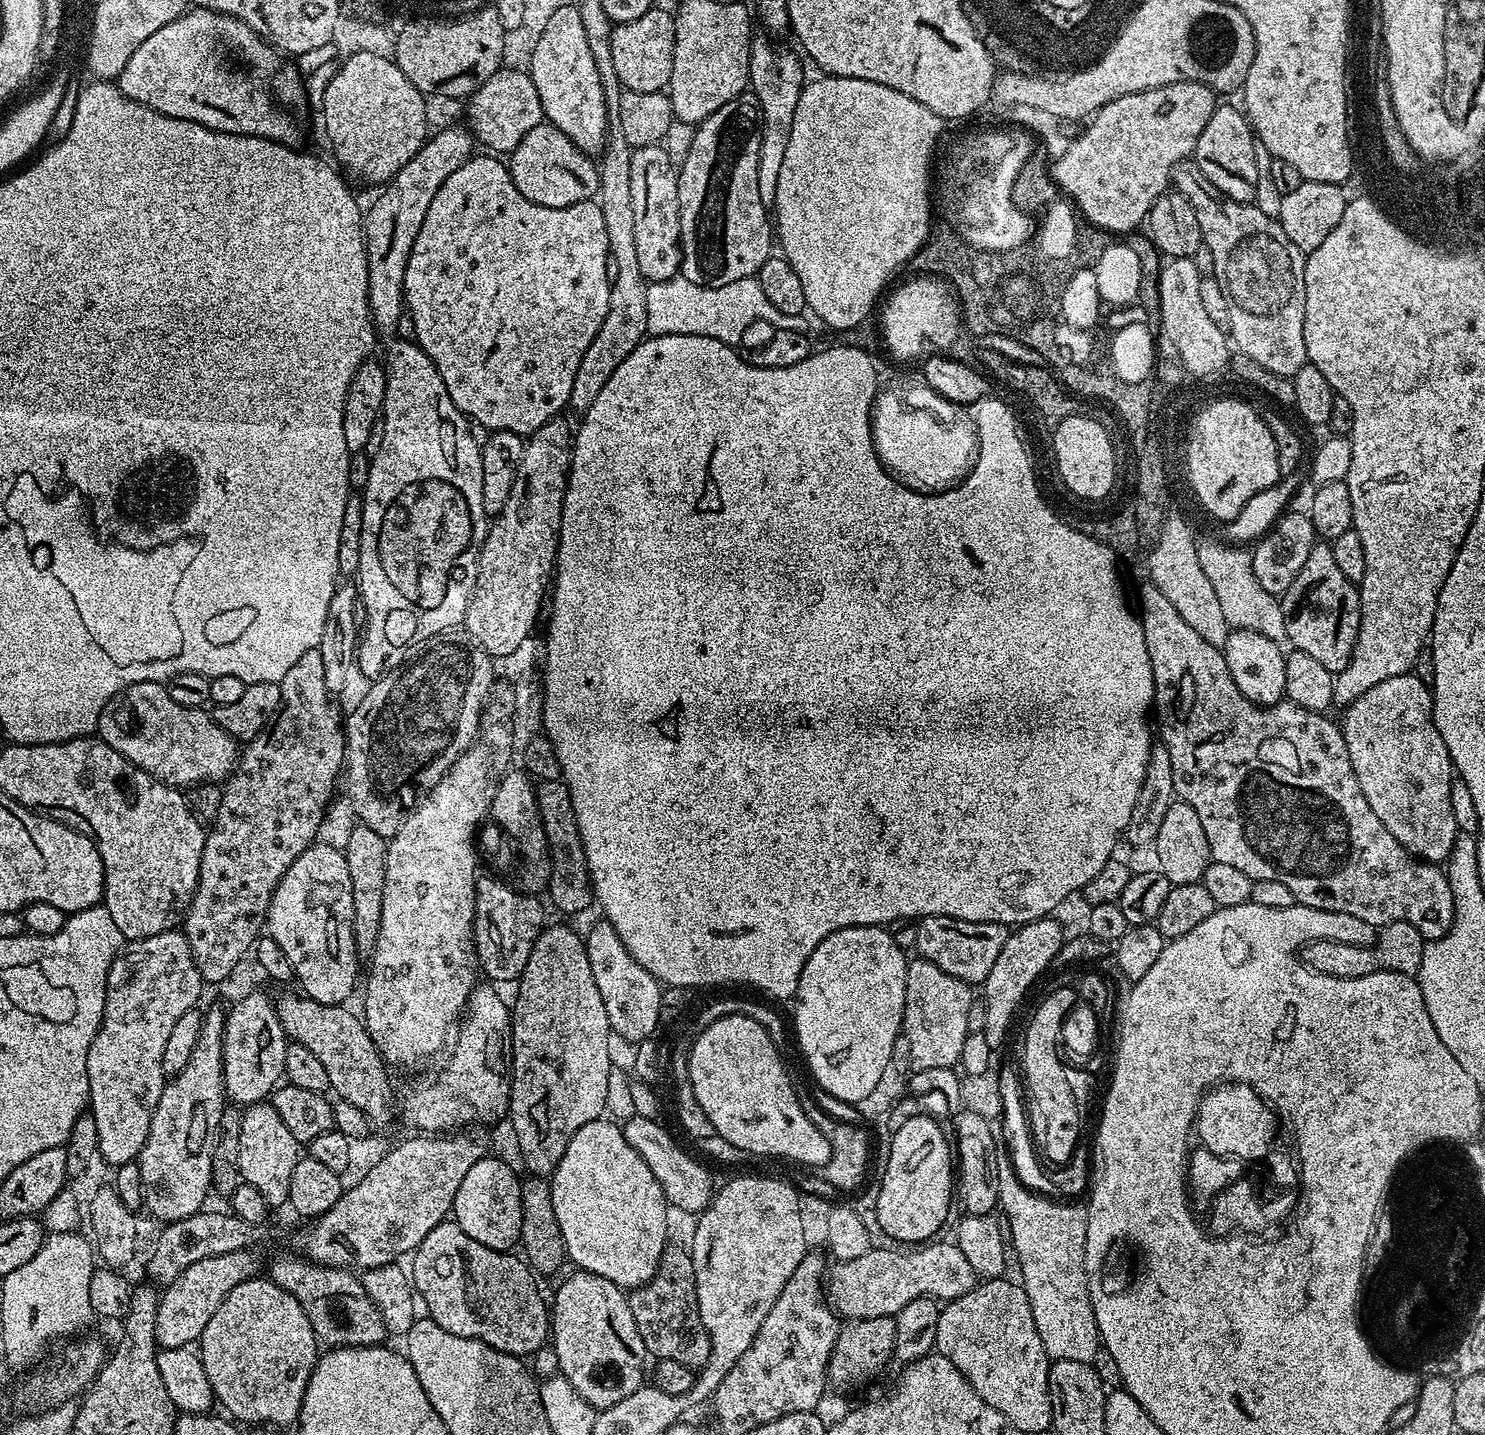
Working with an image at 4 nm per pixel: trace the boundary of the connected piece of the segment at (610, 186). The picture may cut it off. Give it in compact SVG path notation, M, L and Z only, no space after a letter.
M605 91L606 122L608 138L604 141L604 151L598 160L600 169L600 190L598 203L602 210L602 222L606 222L606 238L608 239L608 255L614 275L610 283L610 306L606 310L606 318L594 334L594 342L586 346L586 354L582 354L582 362L578 362L578 374L574 374L574 386L570 390L568 408L582 414L594 406L594 398L598 398L602 386L610 379L610 374L626 362L626 358L649 335L646 318L646 294L649 281L644 279L642 270L638 270L638 254L634 247L634 201L630 195L630 162L633 149L626 142L626 134L622 134L622 118L620 117L620 92Z

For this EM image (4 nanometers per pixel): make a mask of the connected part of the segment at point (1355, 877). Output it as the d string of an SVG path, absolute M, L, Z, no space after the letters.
M1146 583L1144 589L1140 592L1140 608L1138 604L1138 615L1140 618L1140 625L1142 626L1142 634L1146 642L1146 650L1150 654L1150 666L1154 674L1154 690L1156 691L1156 698L1154 701L1154 720L1158 725L1158 736L1165 747L1168 748L1170 754L1170 763L1173 766L1173 790L1175 795L1181 801L1188 803L1194 808L1195 813L1198 814L1199 821L1202 822L1202 827L1206 832L1206 839L1209 842L1209 854L1213 861L1218 863L1226 863L1227 865L1235 866L1237 870L1242 870L1246 873L1250 880L1261 880L1262 878L1274 878L1274 882L1283 882L1290 890L1290 894L1294 894L1297 904L1305 904L1311 908L1318 910L1334 910L1342 914L1351 914L1353 918L1362 918L1362 922L1371 924L1373 926L1383 926L1390 922L1410 922L1410 926L1414 926L1414 930L1418 930L1418 934L1422 934L1425 941L1437 940L1442 938L1450 930L1450 926L1454 922L1454 894L1450 894L1450 882L1443 867L1427 863L1423 860L1417 860L1415 856L1404 849L1398 842L1398 838L1394 838L1394 834L1390 834L1390 830L1386 830L1386 826L1382 826L1382 821L1378 819L1378 814L1374 814L1374 810L1370 810L1370 802L1366 802L1366 794L1362 794L1362 786L1358 786L1358 778L1354 774L1354 766L1350 766L1350 750L1346 750L1346 742L1344 741L1344 734L1339 723L1336 724L1332 720L1327 720L1329 717L1322 712L1311 712L1297 704L1290 704L1281 702L1271 706L1261 706L1250 702L1238 690L1238 686L1234 686L1234 678L1230 678L1230 670L1226 666L1226 658L1223 651L1215 648L1210 642L1206 642L1206 638L1202 638L1202 634L1198 634L1198 630L1194 630L1194 626L1186 626L1186 622L1182 618L1182 614L1178 614L1178 610L1174 610L1174 606L1167 601L1166 596L1156 588L1155 583Z

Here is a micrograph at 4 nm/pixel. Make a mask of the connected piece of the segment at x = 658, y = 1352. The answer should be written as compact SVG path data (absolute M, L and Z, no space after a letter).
M675 1242L669 1243L662 1254L658 1270L645 1284L628 1292L628 1301L630 1314L634 1314L638 1334L642 1334L642 1342L649 1357L682 1362L682 1366L693 1370L703 1368L710 1358L710 1334L706 1326L702 1326L694 1262L687 1247L679 1248Z

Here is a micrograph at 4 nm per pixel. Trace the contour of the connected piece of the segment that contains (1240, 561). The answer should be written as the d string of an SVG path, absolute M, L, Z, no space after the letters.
M1208 540L1204 544L1203 541L1198 547L1198 562L1202 562L1202 571L1206 578L1210 578L1210 586L1214 586L1214 594L1222 605L1222 615L1226 617L1229 629L1252 630L1258 634L1266 634L1266 638L1271 640L1283 641L1288 635L1283 603L1262 590L1262 586L1258 586L1258 578L1254 578L1251 551L1244 546L1223 543L1215 544Z

